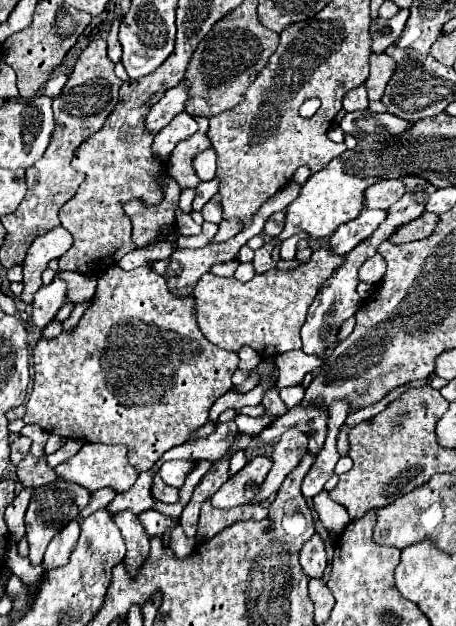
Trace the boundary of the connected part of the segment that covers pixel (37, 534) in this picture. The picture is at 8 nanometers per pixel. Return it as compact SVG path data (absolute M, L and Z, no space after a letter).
M55 482L47 484L43 488L33 490L27 514L25 514L25 526L27 526L27 542L29 542L29 560L31 566L39 566L43 562L43 554L47 544L71 522L79 516L79 512L87 506L91 494L73 482Z

